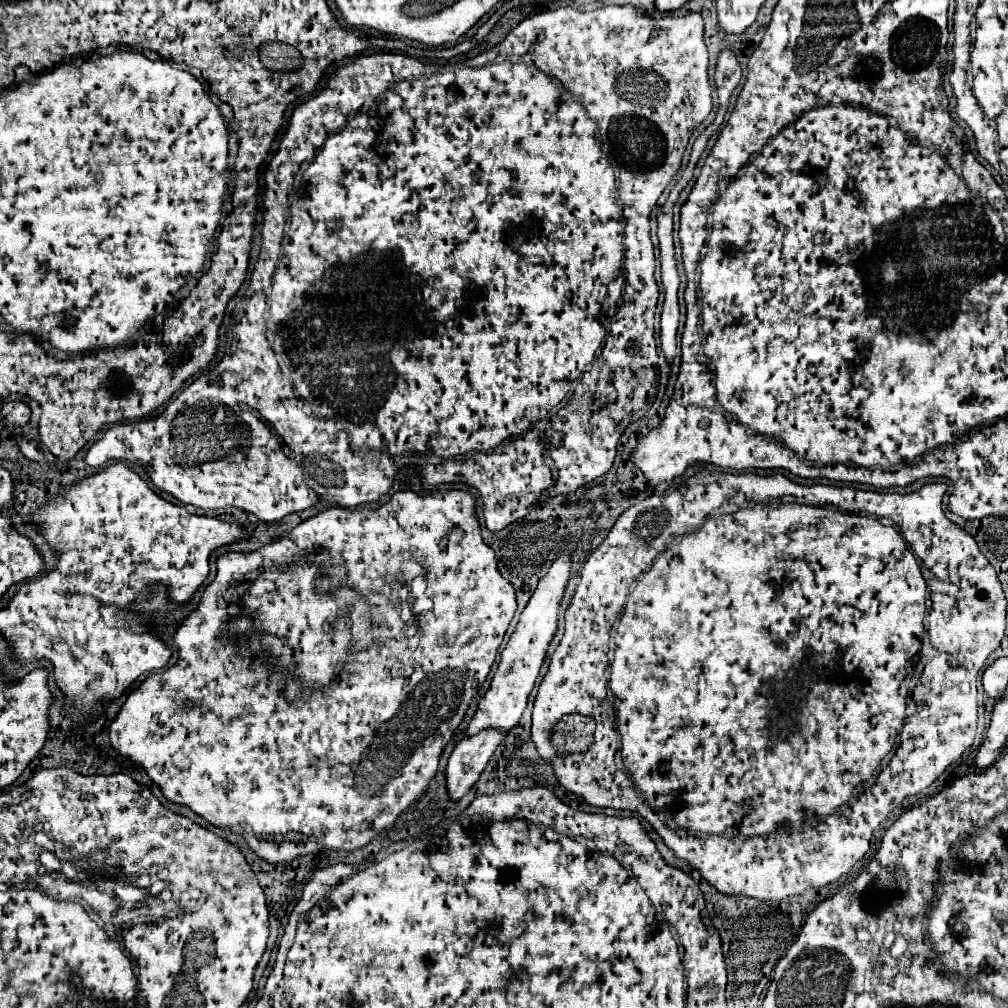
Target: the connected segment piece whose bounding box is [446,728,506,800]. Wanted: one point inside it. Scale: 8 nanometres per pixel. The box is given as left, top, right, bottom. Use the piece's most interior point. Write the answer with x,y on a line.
471,754

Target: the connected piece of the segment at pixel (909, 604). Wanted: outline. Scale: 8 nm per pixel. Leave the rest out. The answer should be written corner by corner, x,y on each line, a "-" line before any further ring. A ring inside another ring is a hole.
698,470
698,472
696,472
696,474
694,474
694,476
690,476
690,478
688,478
688,480
686,480
686,490
676,490
676,489
673,489
673,488
672,488
672,491
671,491
671,490
670,490
670,489
668,489
668,490
666,490
666,491
665,491
665,492
664,492
664,494
652,494
652,496
648,496
648,498
646,498
646,500
642,500
642,502
640,502
640,504
636,504
636,506
632,506
632,508
628,508
628,510
626,510
626,512
622,512
622,516
620,516
620,518
618,518
618,520
616,520
616,524
614,524
614,526
612,526
612,530
610,530
610,534
608,534
608,536
606,536
606,540
604,540
604,542
602,542
602,544
600,544
600,548
598,548
598,550
596,550
596,552
594,552
594,554
590,554
590,558
588,558
588,562
586,562
586,566
584,566
584,570
582,570
582,574
580,574
580,584
578,584
578,588
576,588
576,594
574,594
574,598
572,598
572,604
570,604
570,606
568,606
568,610
566,610
566,630
568,630
568,632
564,632
564,638
562,638
562,644
560,644
560,646
558,646
558,648
556,648
556,652
554,652
554,656
552,656
552,660
550,660
550,668
548,668
548,674
546,674
546,676
544,676
544,680
542,680
542,684
540,684
540,690
538,690
538,696
536,696
536,702
534,702
534,712
532,712
532,742
534,742
534,744
536,744
536,750
538,750
538,754
540,754
540,758
542,758
542,760
544,760
544,762
546,762
546,764
550,764
550,766
552,766
552,770
554,770
554,774
556,774
556,778
558,778
558,782
560,782
560,784
562,784
562,786
564,786
564,788
566,788
566,790
568,790
568,792
572,792
572,794
576,794
576,796
580,796
580,798
582,798
582,800
586,800
586,802
588,802
588,804
592,804
592,806
598,806
598,808
616,808
616,810
618,810
618,788
626,788
626,790
628,790
628,788
632,788
632,790
634,790
634,786
636,786
636,788
638,788
638,790
640,790
640,792
642,792
642,794
644,794
644,798
646,798
646,800
642,800
642,796
640,796
640,794
636,794
636,796
638,796
638,798
640,798
640,802
642,802
642,804
640,804
640,806
638,806
638,814
640,814
640,816
642,816
642,818
646,818
646,820
648,820
648,822
650,822
650,824
652,824
652,826
654,826
654,830
656,830
656,832
658,832
658,836
660,836
660,838
662,838
662,840
664,840
664,844
666,844
666,846
668,846
668,848
670,848
670,850
672,850
672,852
674,852
674,856
676,856
676,858
680,858
680,860
684,860
684,862
688,862
688,864
690,864
690,866
692,866
692,868
696,868
696,870
698,870
698,872
700,872
700,874
702,874
702,878
704,878
704,880
708,880
708,882
710,882
710,886
714,886
714,888
716,888
716,890
718,890
718,892
722,892
722,894
728,894
728,896
748,896
748,898
756,898
756,900
764,900
764,902
776,902
776,900
784,900
784,898
788,898
788,896
800,896
800,894
804,894
804,892
806,892
806,890
808,890
808,888
814,888
814,890
820,890
820,888
822,888
822,886
826,886
826,884
830,884
830,882
836,882
836,880
838,880
838,878
840,878
840,876
842,876
842,874
846,874
846,872
848,872
848,870
850,870
850,868
852,868
852,866
854,866
854,864
856,864
856,862
858,862
858,860
860,860
860,858
862,858
862,856
864,856
864,854
866,854
866,852
868,852
868,844
870,844
870,836
872,836
872,832
874,832
874,830
876,830
876,828
878,828
878,826
880,826
880,824
882,824
882,822
884,822
884,820
886,820
886,818
888,818
888,814
890,814
890,812
892,812
892,810
894,810
894,808
896,808
896,806
898,806
898,804
900,804
900,802
902,802
902,800
904,800
904,798
906,798
906,796
914,796
914,794
920,794
920,792
922,792
922,790
926,790
926,788
928,788
928,786
930,786
930,784
932,784
932,782
934,782
934,780
936,780
936,778
938,778
938,776
940,776
940,774
942,774
942,772
944,772
944,770
946,770
946,768
948,768
948,766
950,766
950,764
952,764
952,762
954,762
954,760
956,760
956,758
960,758
960,756
962,756
962,752
964,752
964,750
966,750
966,748
970,748
970,746
972,746
972,742
974,742
974,734
976,734
976,678
978,678
978,672
980,672
980,670
982,670
982,668
984,668
984,664
986,664
986,658
988,658
988,656
990,656
990,654
992,654
992,652
994,652
994,650
996,650
996,648
998,648
998,646
1000,646
1000,642
1002,642
1002,638
1004,638
1004,620
1006,620
1006,598
1004,598
1004,592
1002,592
1002,586
1000,586
1000,580
998,580
998,574
996,574
996,570
994,570
994,568
992,568
992,564
990,564
990,562
988,562
988,560
986,560
986,556
984,556
984,554
982,554
982,552
980,552
980,548
978,548
978,544
976,544
976,540
974,540
974,538
972,538
972,536
970,536
970,534
968,534
968,532
966,532
966,530
962,530
962,528
960,528
960,526
958,526
958,524
954,524
954,522
950,522
950,520
948,520
948,518
946,518
946,514
944,514
944,510
942,510
942,496
944,496
944,492
946,492
946,488
948,488
948,486
946,486
946,484
924,484
924,486
922,486
922,488
918,488
918,490
914,490
914,492
908,492
908,494
904,494
904,496
902,496
902,494
896,494
896,492
894,492
894,494
890,494
890,492
886,492
886,494
884,494
884,492
866,492
866,490
858,490
858,488
838,488
838,486
822,486
822,484
814,484
814,486
800,486
800,484
794,484
794,488
792,488
792,482
790,482
790,480
788,480
788,478
786,478
786,476
782,476
782,474
776,474
776,475
773,475
773,476
760,476
760,475
757,475
757,474
729,474
729,473
727,473
727,474
718,474
718,472
708,472
708,470
-
782,496
792,496
792,498
798,498
798,500
800,500
800,498
804,498
804,502
806,502
806,504
816,504
816,506
806,506
806,504
796,504
796,502
780,502
780,500
774,500
774,502
766,502
766,500
768,500
768,498
782,498
-
824,504
834,504
834,506
838,506
838,508
842,508
842,510
854,510
854,512
842,512
842,510
834,510
834,508
828,508
828,506
824,506
-
858,510
868,510
868,512
870,512
870,514
876,514
876,516
890,516
890,518
892,518
892,520
894,520
894,524
896,524
896,526
898,526
898,528
900,528
900,530
902,530
902,534
904,534
904,538
906,538
906,540
908,540
908,544
910,544
910,548
912,548
912,550
914,550
914,554
916,554
916,556
918,556
918,558
920,558
920,560
921,560
921,561
922,561
922,563
921,563
921,567
922,567
922,568
920,568
920,562
918,562
918,560
916,560
916,556
914,556
914,554
912,554
912,550
910,550
910,548
908,548
908,546
906,546
906,540
904,540
904,538
902,538
902,534
900,534
900,532
898,532
898,530
896,530
896,528
892,528
892,526
884,526
884,524
880,524
880,520
876,520
876,518
874,518
874,516
868,516
868,514
856,514
856,512
858,512
-
932,576
934,576
934,578
938,578
938,580
940,580
940,584
930,584
930,586
928,586
928,587
927,587
927,589
928,589
928,588
930,588
930,602
932,602
932,606
930,606
930,610
928,610
928,614
930,614
930,616
928,616
928,618
926,618
926,630
928,630
928,636
930,636
930,640
932,640
932,644
944,644
944,660
930,660
930,662
928,662
928,664
926,664
926,666
924,666
924,670
922,670
922,676
920,676
920,684
918,684
918,686
916,686
916,690
914,690
914,692
912,692
912,700
914,700
914,704
916,704
916,712
914,712
914,714
912,714
912,716
910,716
910,718
908,718
908,720
906,720
906,704
908,704
908,694
910,694
910,684
912,684
912,678
914,678
914,672
916,672
916,668
918,668
918,654
920,654
920,648
922,648
922,640
924,640
924,634
926,634
926,632
924,632
924,614
926,614
926,593
927,593
927,589
926,589
926,585
927,585
927,583
928,583
928,582
930,582
930,581
931,581
931,580
932,580
-
608,666
610,666
610,690
612,690
612,694
614,694
614,708
616,708
616,716
618,716
618,730
616,730
616,720
614,720
614,708
612,708
612,702
610,702
610,700
608,700
608,694
610,694
610,690
608,690
608,688
606,688
606,672
608,672
-
566,712
586,712
586,716
594,716
594,720
598,720
598,728
596,728
596,722
562,722
562,716
566,716
-
618,732
620,732
620,736
622,736
622,750
620,750
620,752
622,752
622,760
624,760
624,764
626,764
626,770
628,770
628,772
630,772
630,778
632,778
632,780
630,780
630,778
628,778
628,776
626,776
626,772
622,772
622,770
618,770
618,768
616,768
616,762
614,762
614,754
616,754
616,752
618,752

